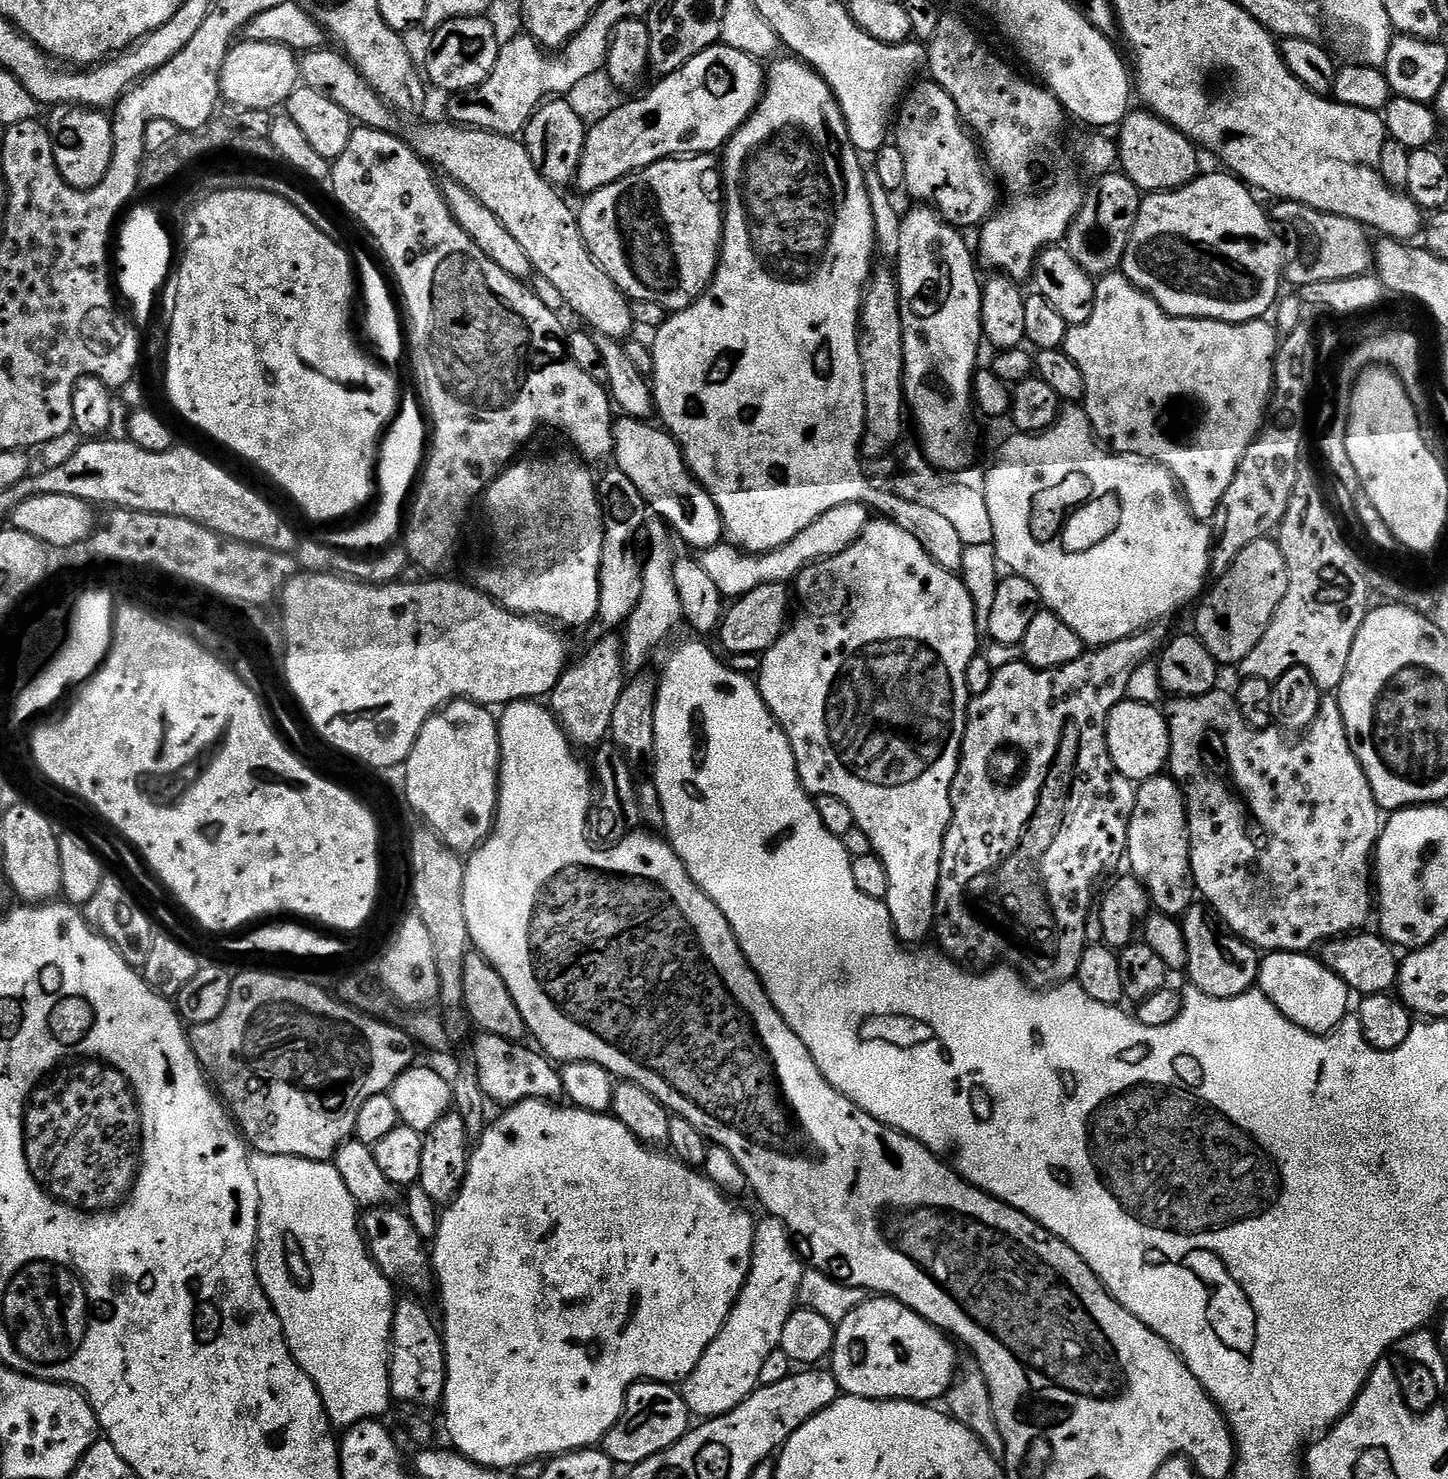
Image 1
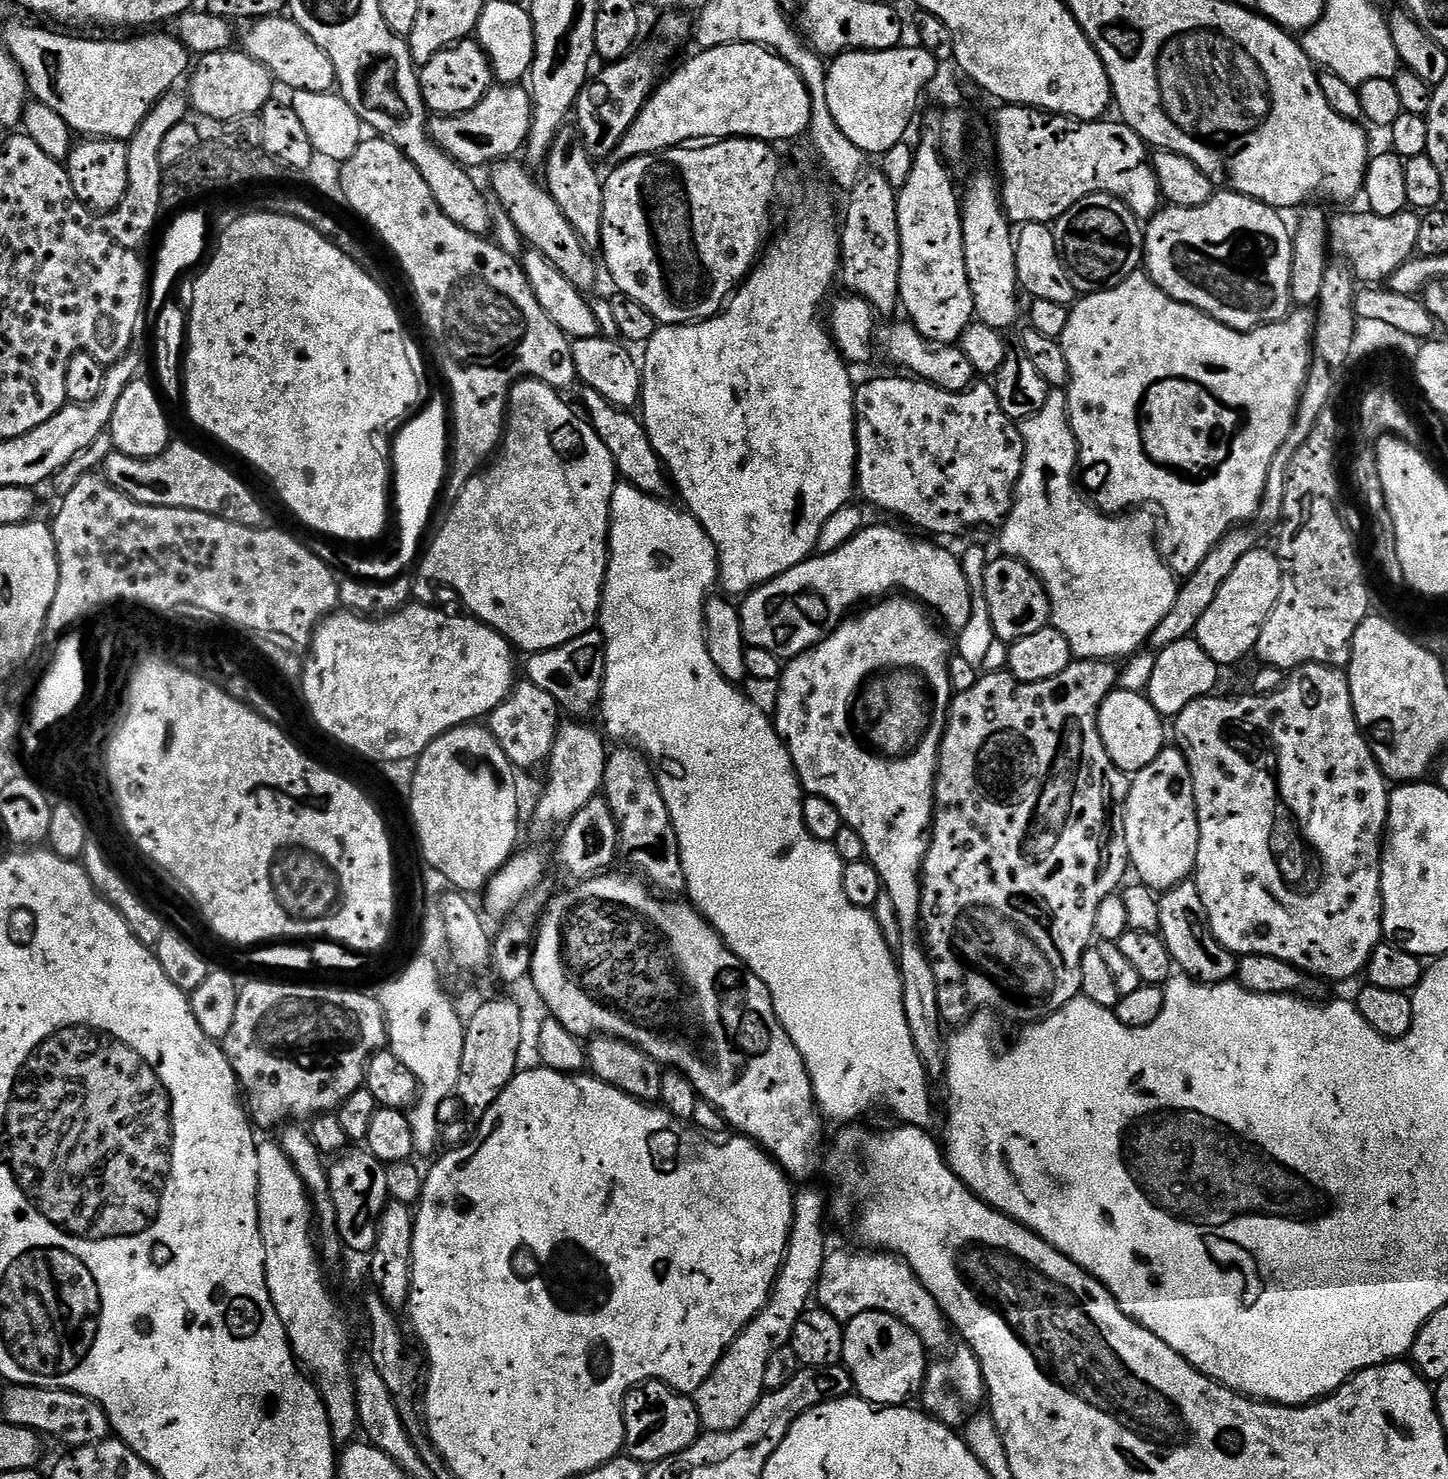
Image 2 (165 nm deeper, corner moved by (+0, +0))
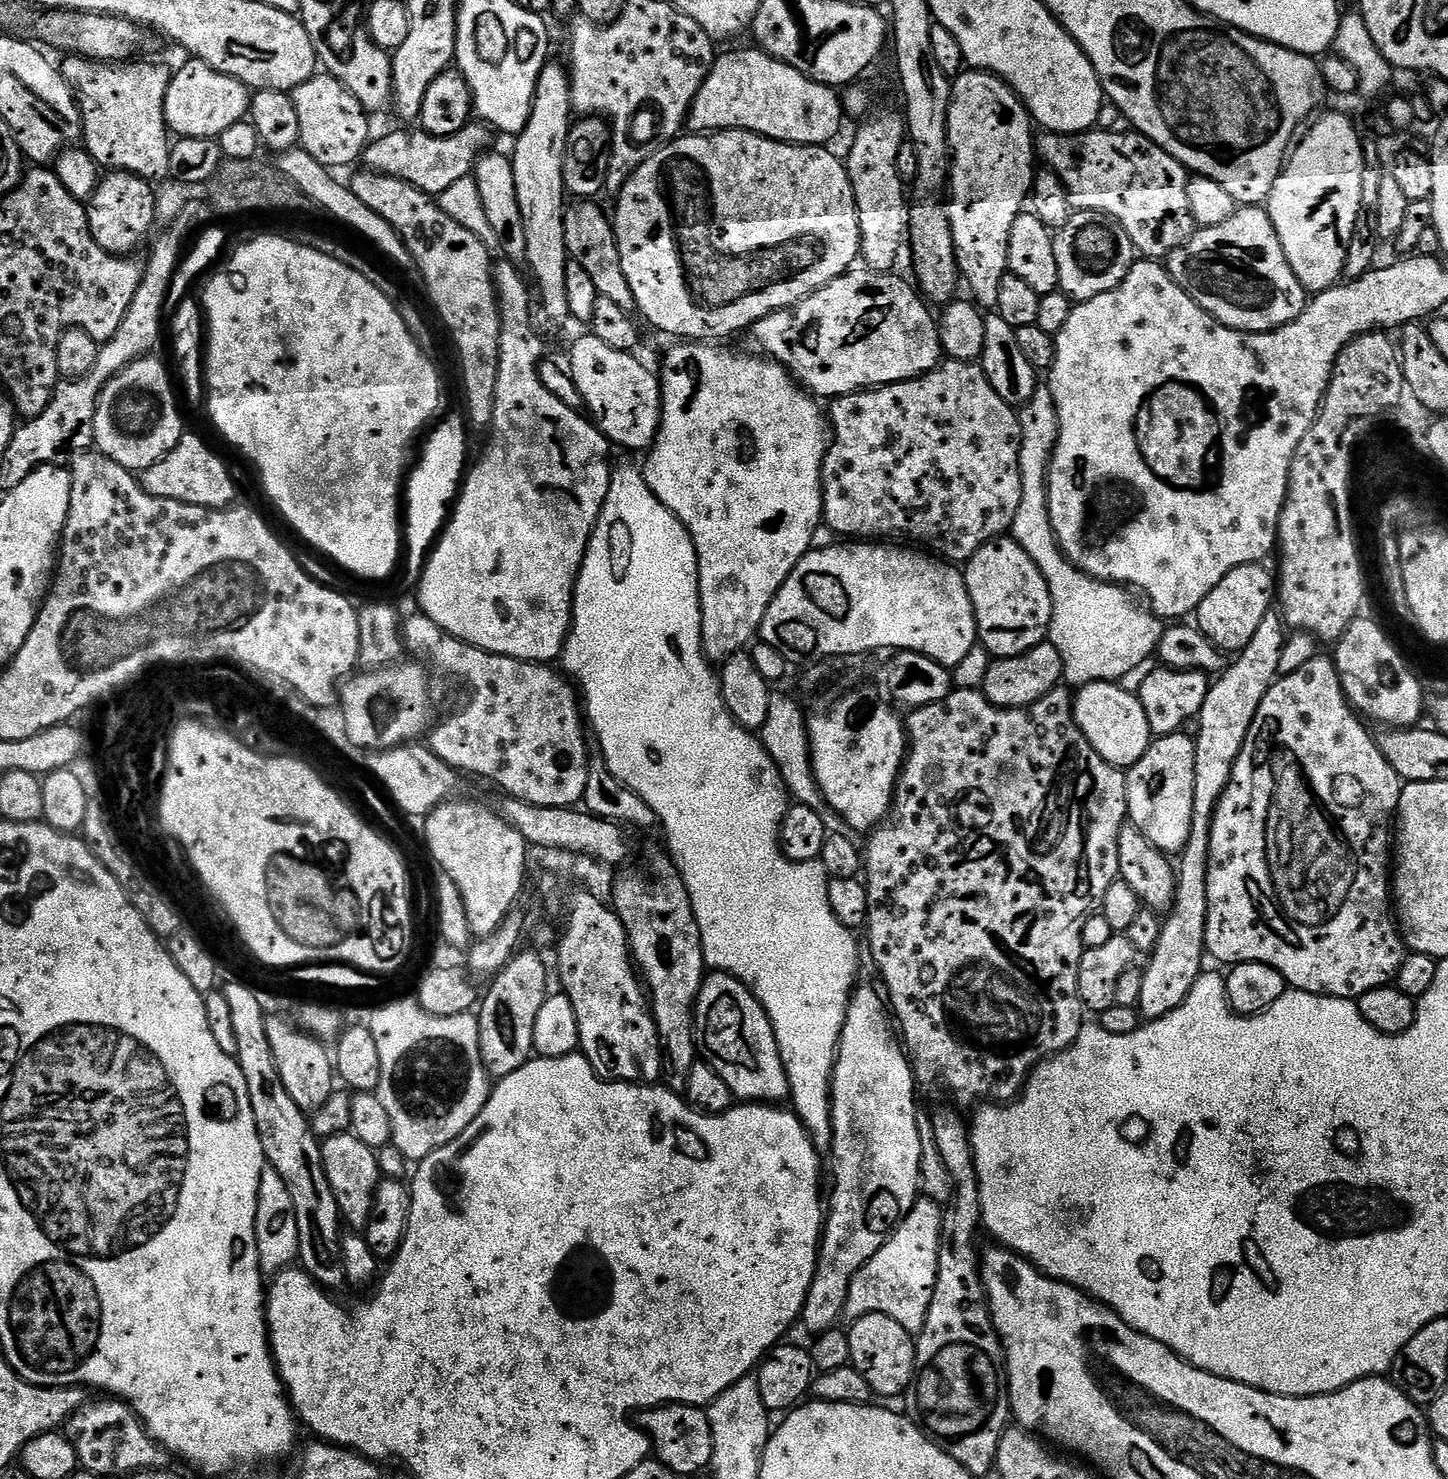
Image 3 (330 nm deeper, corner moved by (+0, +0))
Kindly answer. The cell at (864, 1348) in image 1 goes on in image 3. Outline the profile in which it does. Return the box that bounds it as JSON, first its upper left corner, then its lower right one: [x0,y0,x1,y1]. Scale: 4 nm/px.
[847,1314,916,1397]

